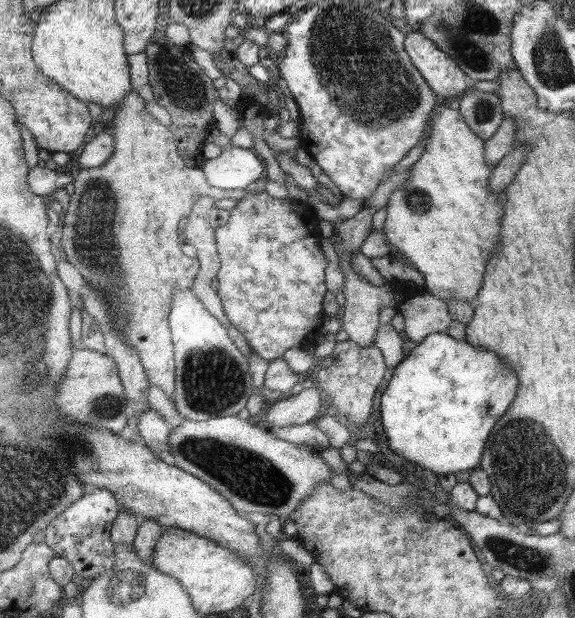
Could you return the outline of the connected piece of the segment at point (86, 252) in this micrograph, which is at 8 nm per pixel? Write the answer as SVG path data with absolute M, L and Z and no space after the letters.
M129 90L129 94L125 95L125 98L120 102L117 110L114 111L114 117L112 119L113 124L113 153L107 162L101 164L98 168L82 169L77 173L77 176L72 181L73 193L69 196L68 207L63 215L62 235L59 245L62 252L65 255L65 259L75 267L75 271L85 277L85 283L93 288L97 288L101 294L103 294L103 300L107 302L109 306L109 316L111 316L111 326L115 332L121 334L121 338L133 348L135 355L139 356L139 362L143 366L145 377L149 384L155 385L159 388L167 398L172 399L173 390L176 389L176 373L175 373L175 355L173 355L171 331L168 327L168 314L169 307L171 307L171 297L173 297L173 291L185 291L187 287L191 287L193 278L197 277L197 258L185 257L181 251L179 251L179 241L177 241L177 225L179 225L179 219L181 217L187 217L191 212L191 197L194 196L209 196L214 200L226 200L226 199L241 199L249 193L256 193L260 191L262 183L251 183L243 189L217 189L217 187L211 187L203 175L203 171L199 168L202 164L201 160L197 163L185 163L179 154L179 149L176 147L175 139L171 139L171 133L169 129L165 129L163 125L159 125L147 111L145 111L145 105L143 105L143 99L137 95L135 90Z

